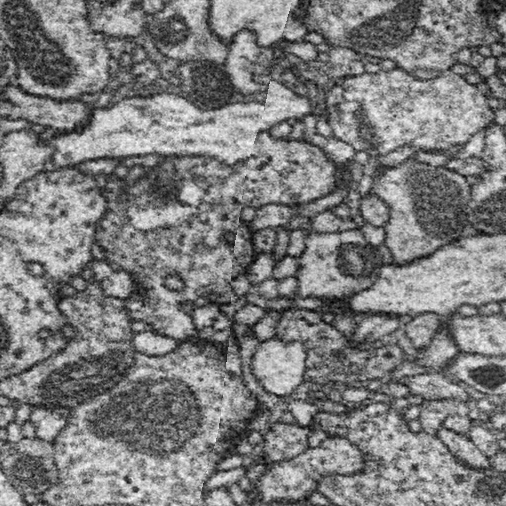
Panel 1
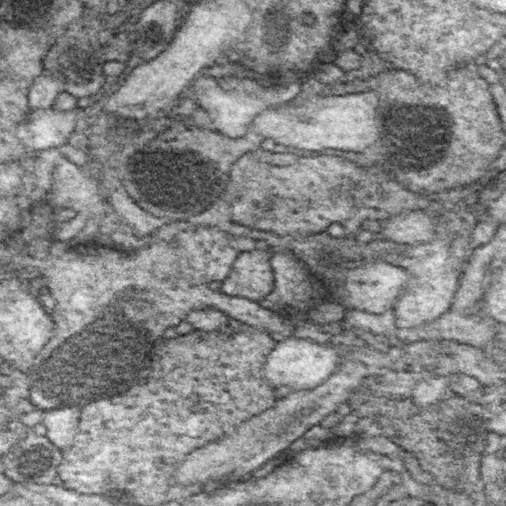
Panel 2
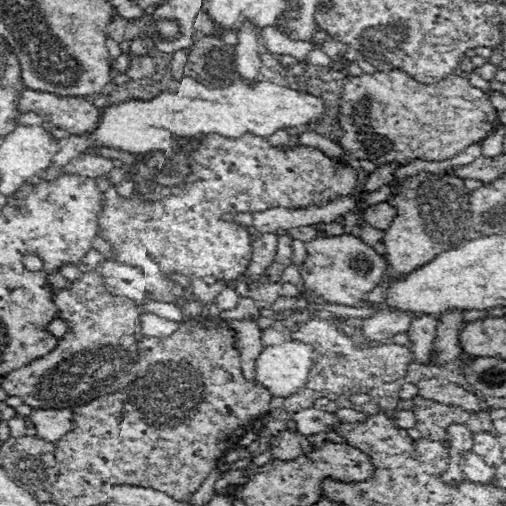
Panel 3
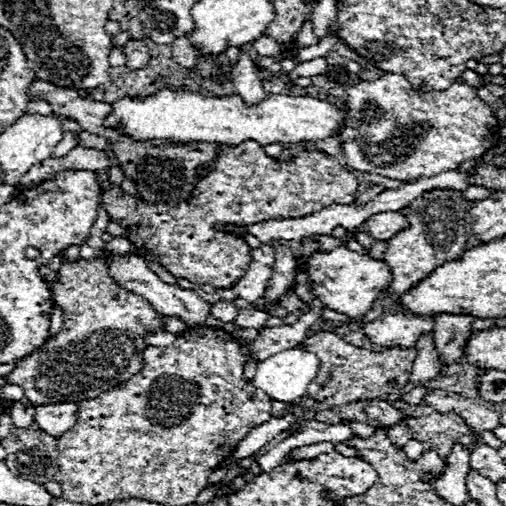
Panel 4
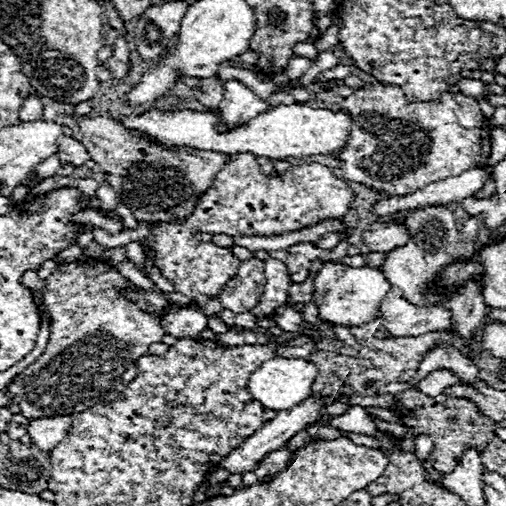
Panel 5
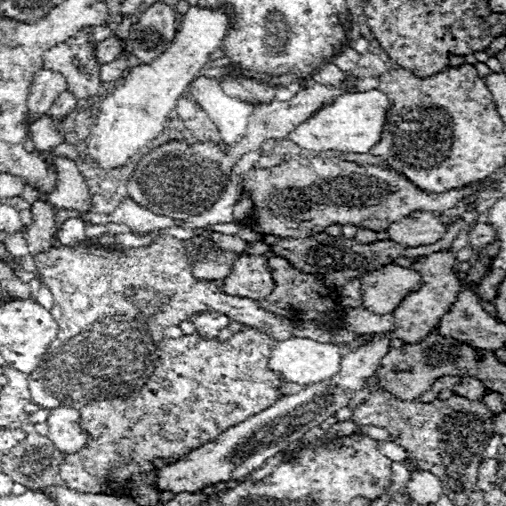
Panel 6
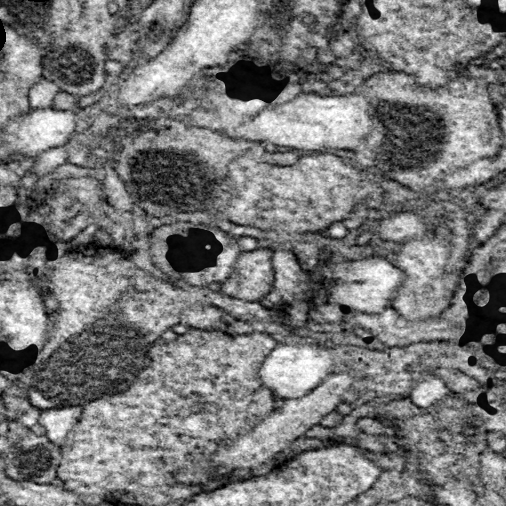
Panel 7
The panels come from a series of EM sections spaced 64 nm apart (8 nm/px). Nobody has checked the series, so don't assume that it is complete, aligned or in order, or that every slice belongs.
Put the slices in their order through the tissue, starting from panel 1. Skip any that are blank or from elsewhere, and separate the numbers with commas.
1, 3, 4, 5, 7, 2, 6

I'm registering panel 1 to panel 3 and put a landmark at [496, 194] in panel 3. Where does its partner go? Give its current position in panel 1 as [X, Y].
[497, 190]

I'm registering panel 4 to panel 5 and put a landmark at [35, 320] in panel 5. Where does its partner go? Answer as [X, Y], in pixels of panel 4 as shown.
[44, 309]

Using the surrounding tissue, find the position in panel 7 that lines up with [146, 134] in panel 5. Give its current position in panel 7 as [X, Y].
[155, 123]

